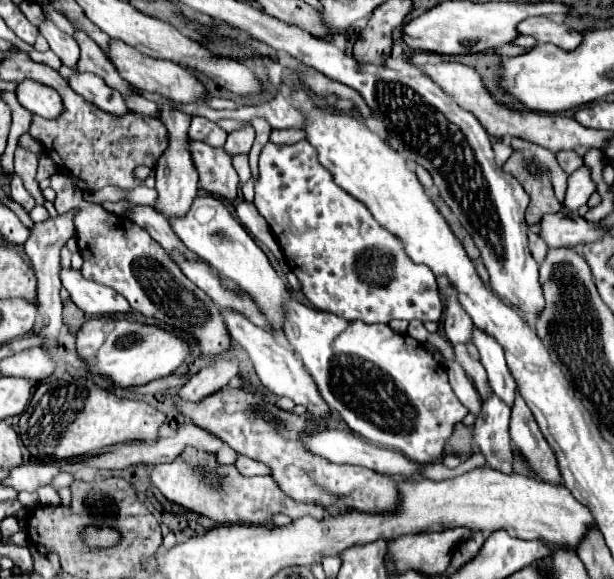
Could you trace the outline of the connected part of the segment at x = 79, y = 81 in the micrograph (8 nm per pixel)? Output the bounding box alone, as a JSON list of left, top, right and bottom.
[67,73,129,115]

